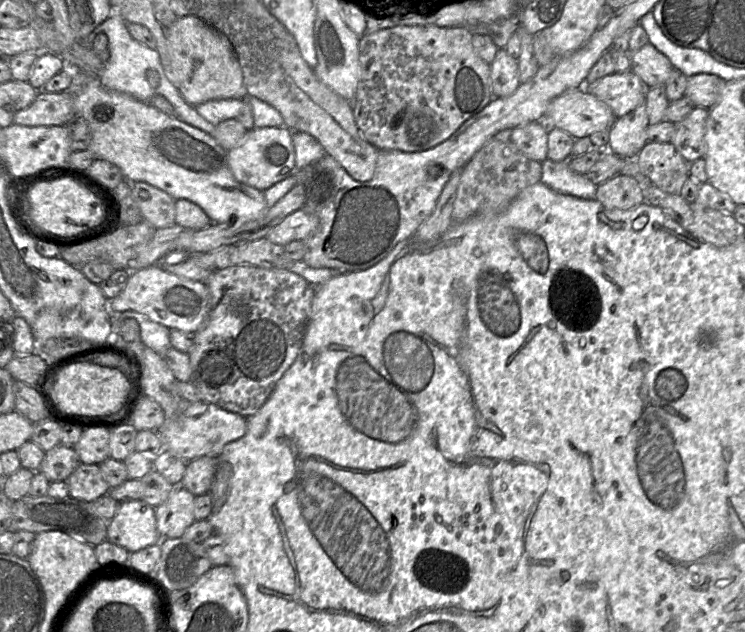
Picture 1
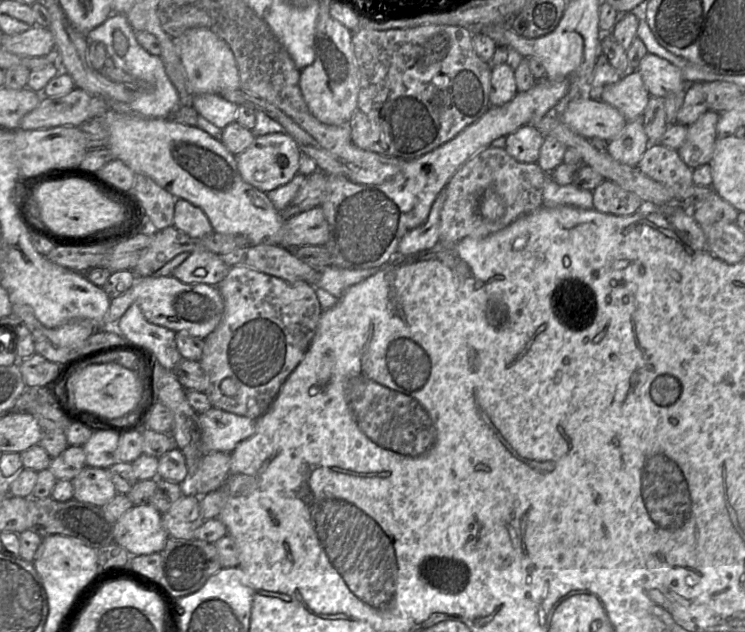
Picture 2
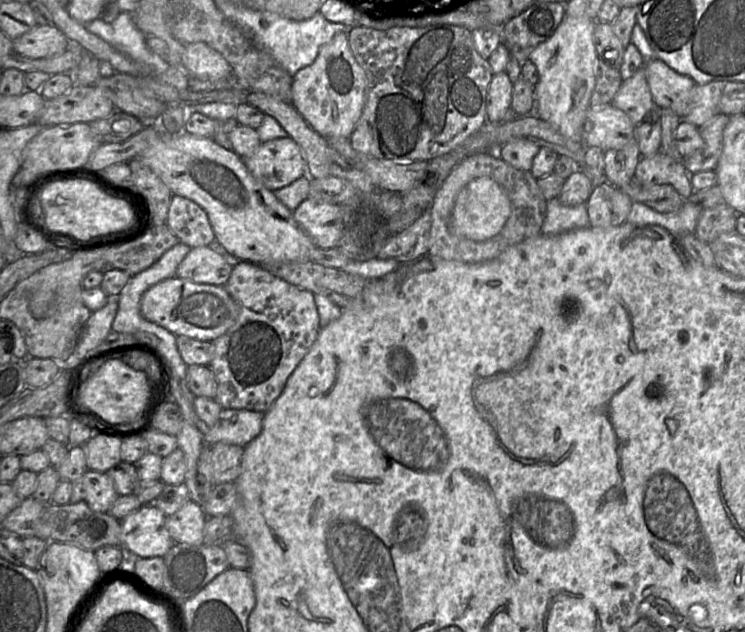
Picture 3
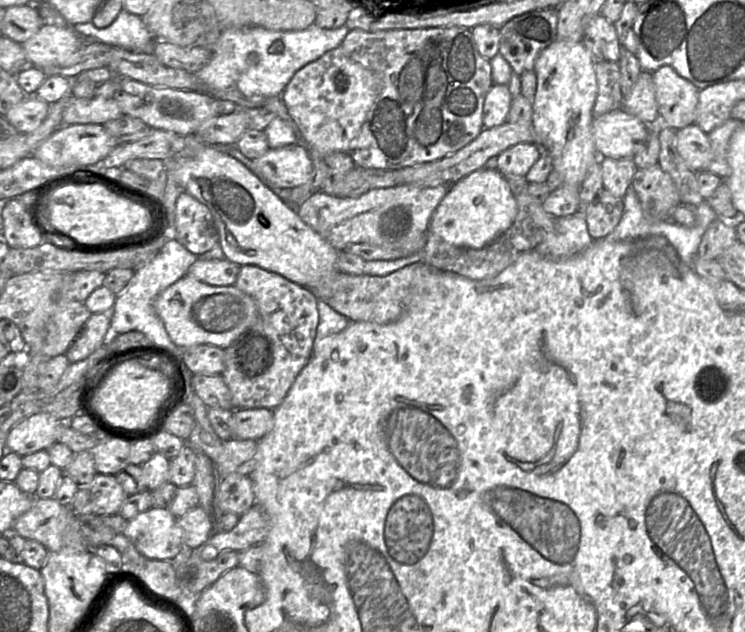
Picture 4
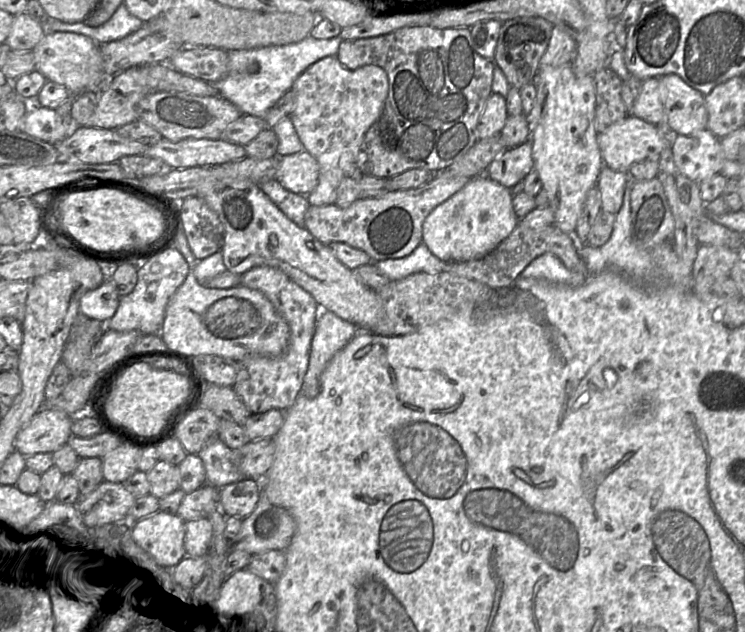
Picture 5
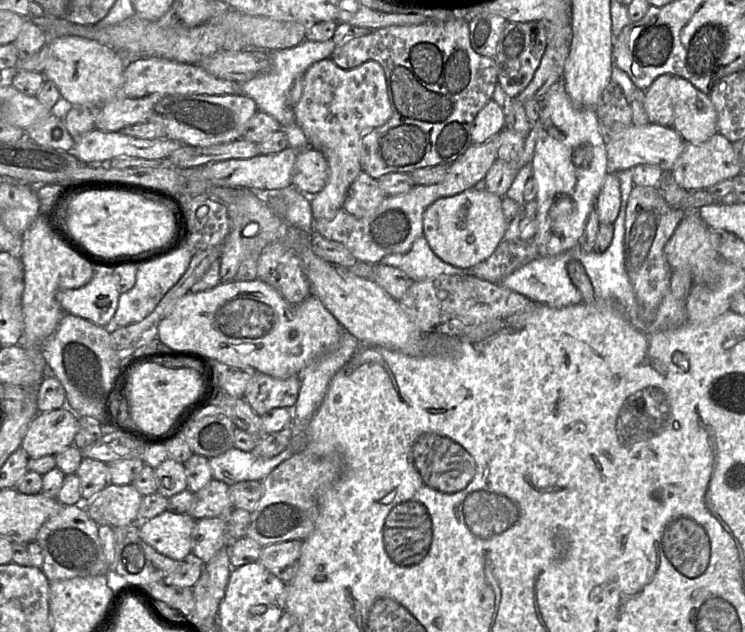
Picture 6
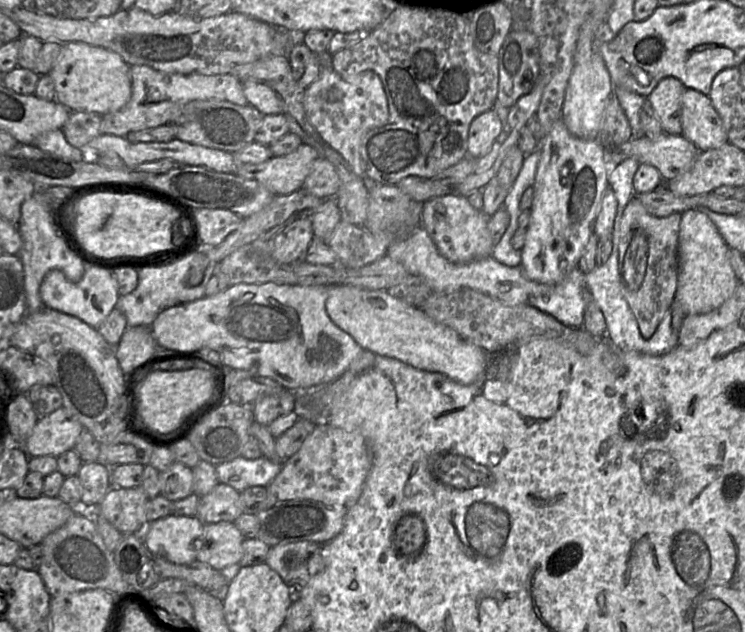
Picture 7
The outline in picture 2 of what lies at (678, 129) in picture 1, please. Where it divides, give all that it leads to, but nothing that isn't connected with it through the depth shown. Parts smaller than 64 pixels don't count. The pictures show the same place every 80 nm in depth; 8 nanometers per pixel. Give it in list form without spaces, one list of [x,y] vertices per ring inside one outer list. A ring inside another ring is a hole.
[[[708,110],[696,122],[687,126],[686,139],[677,151],[683,162],[691,169],[709,164],[711,161],[720,117],[721,114]]]

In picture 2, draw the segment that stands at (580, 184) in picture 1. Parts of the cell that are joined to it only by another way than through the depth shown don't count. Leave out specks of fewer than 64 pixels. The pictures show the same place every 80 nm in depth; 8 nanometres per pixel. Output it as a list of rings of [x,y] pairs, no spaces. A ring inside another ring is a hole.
[[[546,173],[542,189],[543,206],[568,205],[584,209],[593,208],[593,192],[573,183],[559,185]]]

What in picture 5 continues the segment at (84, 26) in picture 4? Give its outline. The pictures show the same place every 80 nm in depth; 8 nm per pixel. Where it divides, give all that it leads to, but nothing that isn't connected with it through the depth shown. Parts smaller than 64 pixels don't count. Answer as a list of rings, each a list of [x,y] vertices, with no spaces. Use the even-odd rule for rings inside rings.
[[[122,3],[112,17],[100,26],[92,27],[84,22],[64,22],[52,17],[47,18],[41,26],[44,33],[74,32],[90,37],[98,45],[101,45],[119,40],[138,30],[143,24],[144,22],[132,15]]]

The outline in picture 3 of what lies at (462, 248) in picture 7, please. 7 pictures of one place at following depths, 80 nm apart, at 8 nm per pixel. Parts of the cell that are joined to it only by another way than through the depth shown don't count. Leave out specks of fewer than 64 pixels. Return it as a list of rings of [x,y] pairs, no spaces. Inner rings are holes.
[[[488,176],[470,181],[457,195],[450,216],[450,228],[458,236],[484,241],[497,235],[511,213],[511,203],[500,185]]]

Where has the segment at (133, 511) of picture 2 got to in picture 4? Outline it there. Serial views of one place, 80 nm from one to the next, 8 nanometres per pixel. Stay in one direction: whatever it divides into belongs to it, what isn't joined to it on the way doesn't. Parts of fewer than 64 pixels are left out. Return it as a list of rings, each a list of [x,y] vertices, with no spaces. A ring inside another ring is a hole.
[[[151,507],[128,521],[125,535],[147,559],[170,561],[183,549],[183,532],[168,508]]]

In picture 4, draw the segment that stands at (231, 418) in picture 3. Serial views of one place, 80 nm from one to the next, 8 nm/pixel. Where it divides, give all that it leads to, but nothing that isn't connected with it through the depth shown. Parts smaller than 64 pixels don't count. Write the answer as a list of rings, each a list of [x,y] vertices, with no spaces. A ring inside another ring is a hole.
[[[267,408],[234,409],[233,418],[233,439],[258,441],[274,425],[274,411]]]

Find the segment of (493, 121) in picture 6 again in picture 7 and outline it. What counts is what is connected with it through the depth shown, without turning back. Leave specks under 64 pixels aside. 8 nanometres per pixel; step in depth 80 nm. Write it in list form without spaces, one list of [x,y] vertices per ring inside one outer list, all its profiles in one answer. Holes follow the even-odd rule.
[[[493,109],[475,117],[469,126],[467,156],[479,158],[486,155],[502,128],[503,124]]]

